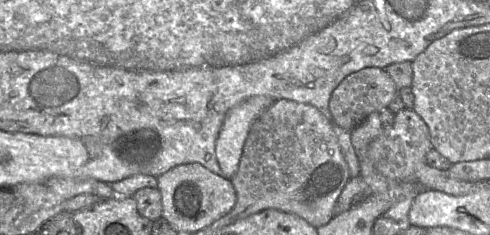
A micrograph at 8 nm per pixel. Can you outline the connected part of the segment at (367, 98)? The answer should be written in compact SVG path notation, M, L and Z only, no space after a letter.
M366 67L345 77L334 89L329 100L329 111L334 123L350 132L369 114L387 108L397 94L394 81L383 68Z

